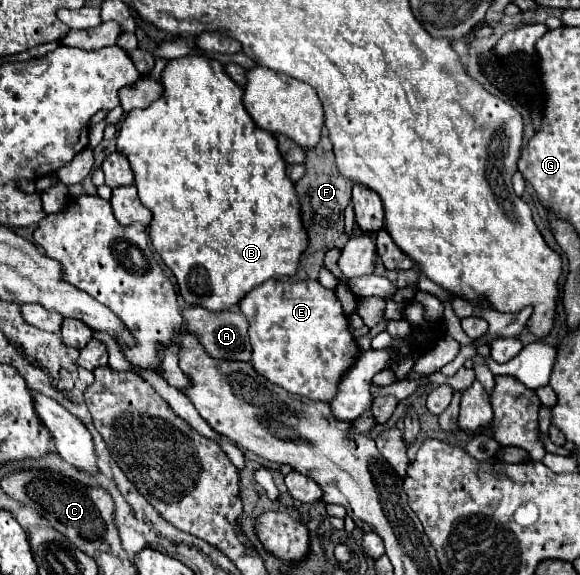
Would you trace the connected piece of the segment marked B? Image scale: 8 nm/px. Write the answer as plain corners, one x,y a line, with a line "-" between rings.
188,55
188,57
172,59
162,73
162,83
166,87
162,99
154,101
154,105
150,105
146,109
134,109
132,115
128,115
124,119
120,135
116,139
116,147
130,161
130,167
136,177
134,185
138,187
140,201
152,211
150,241
152,241
154,249
160,253
162,261
172,269
174,277
178,279
180,295
184,297
184,301
190,305
206,307
208,311
226,311
226,309
232,309
234,305
238,305
246,297
246,293
250,293
260,283
264,283
268,279
278,279
284,275
296,275
300,257
306,251
306,229
302,227
302,217
298,215
298,195
294,191
294,183
286,175
286,161
282,159
282,155
278,151
276,137
272,133
264,131
262,127
258,127
250,119
248,111
242,105
242,89
224,73
220,63
216,63
208,57
202,57
202,55

